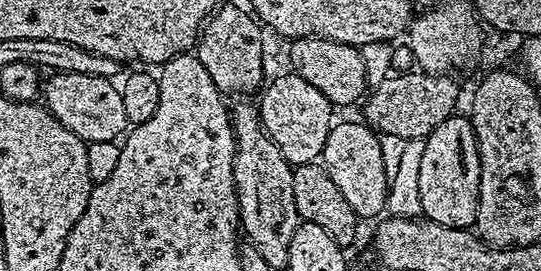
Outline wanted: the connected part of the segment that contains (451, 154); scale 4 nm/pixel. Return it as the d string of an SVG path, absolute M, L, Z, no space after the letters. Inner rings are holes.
M453 113L424 143L418 180L423 218L443 227L471 228L480 212L480 150L471 118Z

